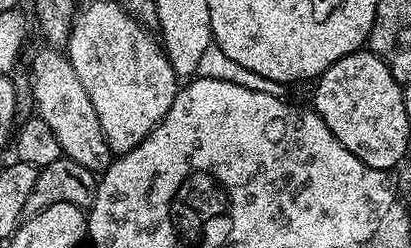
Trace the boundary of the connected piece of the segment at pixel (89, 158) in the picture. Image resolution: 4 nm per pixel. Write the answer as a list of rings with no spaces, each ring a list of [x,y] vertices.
[[[42,46],[42,49],[35,52],[30,62],[28,77],[35,111],[55,133],[63,155],[76,160],[89,170],[95,172],[105,170],[110,165],[113,154],[100,120],[97,119],[96,108],[93,107],[80,76],[72,68],[69,57],[55,47]]]

